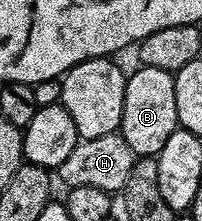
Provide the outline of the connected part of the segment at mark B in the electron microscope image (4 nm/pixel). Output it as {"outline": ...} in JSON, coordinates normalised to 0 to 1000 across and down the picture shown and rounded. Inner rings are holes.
{"outline":[[[683,299],[624,353],[624,403],[614,407],[614,516],[604,520],[604,570],[594,606],[614,643],[663,683],[668,710],[752,706],[777,710],[792,679],[812,679],[812,643],[851,624],[851,606],[881,575],[881,520],[871,516],[871,389],[861,385],[861,330],[832,317],[772,317],[772,299]]]}

